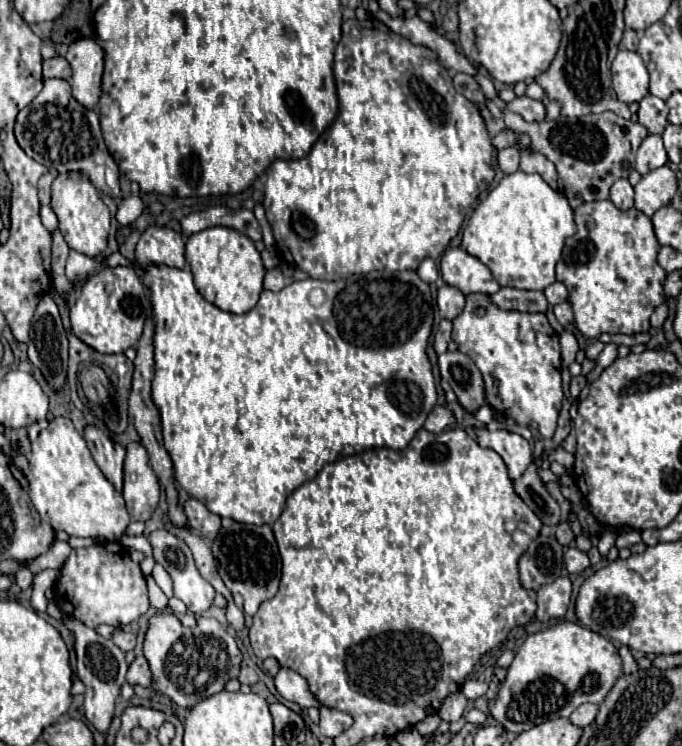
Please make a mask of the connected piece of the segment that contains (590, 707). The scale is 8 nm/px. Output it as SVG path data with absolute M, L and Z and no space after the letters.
M583 703L583 705L579 705L571 713L569 719L571 719L571 723L575 723L579 727L587 727L587 725L591 725L591 721L595 721L597 713L599 713L599 705L595 705L595 703Z

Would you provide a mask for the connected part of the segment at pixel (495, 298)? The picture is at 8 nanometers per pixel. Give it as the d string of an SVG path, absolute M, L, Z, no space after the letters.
M515 287L499 289L495 295L491 295L491 301L501 309L529 311L529 313L545 313L549 305L547 299L543 297L543 291L521 291Z

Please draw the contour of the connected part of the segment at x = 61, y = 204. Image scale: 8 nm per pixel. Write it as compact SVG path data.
M79 173L77 175L57 175L51 185L51 207L59 219L59 231L63 233L67 245L83 255L97 257L107 249L109 231L109 209L101 199L101 193L91 185L91 181Z

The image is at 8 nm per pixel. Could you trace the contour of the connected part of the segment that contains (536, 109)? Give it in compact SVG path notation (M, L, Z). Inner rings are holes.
M517 97L515 101L507 103L507 109L511 109L517 115L521 115L529 123L545 119L545 107L543 107L543 103L535 101L535 99L529 99L529 97Z

